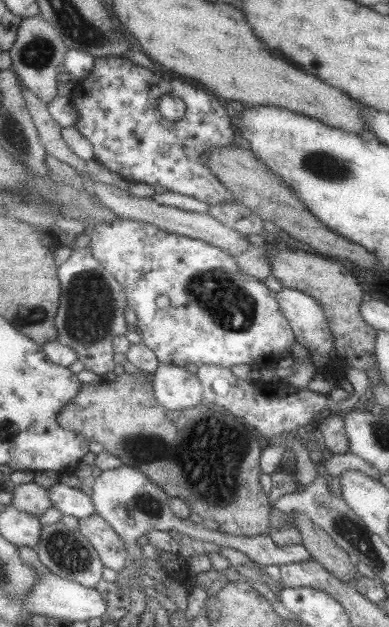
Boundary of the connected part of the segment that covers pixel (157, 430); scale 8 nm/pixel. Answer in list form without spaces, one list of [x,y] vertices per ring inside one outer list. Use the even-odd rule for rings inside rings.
[[[123,372],[123,375],[110,380],[109,382],[98,382],[95,384],[82,383],[80,385],[79,391],[75,394],[75,397],[68,401],[56,415],[56,422],[66,430],[71,430],[72,432],[78,433],[83,436],[87,441],[96,441],[102,445],[102,449],[109,452],[111,455],[117,457],[121,460],[121,463],[126,466],[138,469],[141,473],[146,474],[146,476],[153,482],[156,483],[167,495],[168,497],[177,497],[182,499],[188,506],[191,512],[200,515],[202,519],[208,519],[209,521],[217,522],[217,530],[223,533],[229,533],[233,535],[244,535],[244,536],[255,536],[255,535],[268,535],[271,531],[271,526],[269,523],[270,511],[272,510],[272,505],[269,504],[267,500],[267,494],[261,489],[261,484],[259,484],[259,458],[260,458],[260,448],[257,443],[258,435],[256,435],[248,426],[246,426],[239,418],[226,413],[225,411],[219,411],[218,408],[209,405],[204,405],[201,402],[195,407],[191,407],[191,417],[189,417],[189,429],[177,429],[179,427],[179,419],[183,419],[185,415],[183,413],[175,413],[175,411],[167,411],[163,409],[156,401],[153,395],[153,390],[151,387],[150,379],[144,375],[144,373],[127,374]],[[205,419],[205,443],[199,443],[199,437],[201,437],[201,423]]]

